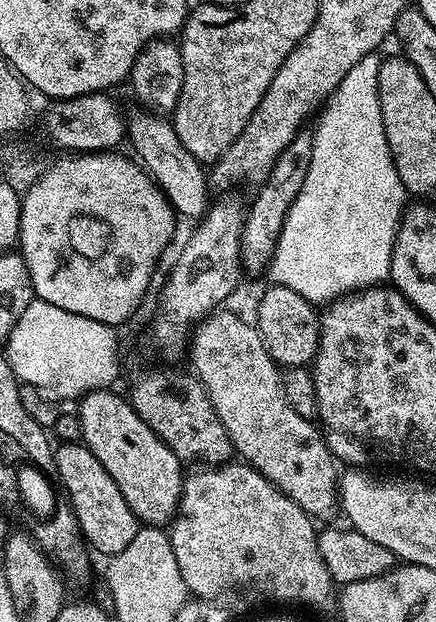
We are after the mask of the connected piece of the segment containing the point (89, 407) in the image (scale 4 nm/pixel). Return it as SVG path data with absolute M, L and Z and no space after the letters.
M110 388L95 389L85 393L77 401L77 412L81 419L81 441L93 455L97 455L97 463L109 471L109 479L117 483L117 491L125 495L125 503L129 503L129 511L139 522L147 527L163 527L174 518L179 511L179 500L183 494L185 469L179 457L168 445L151 430L137 415L126 396L118 397Z

